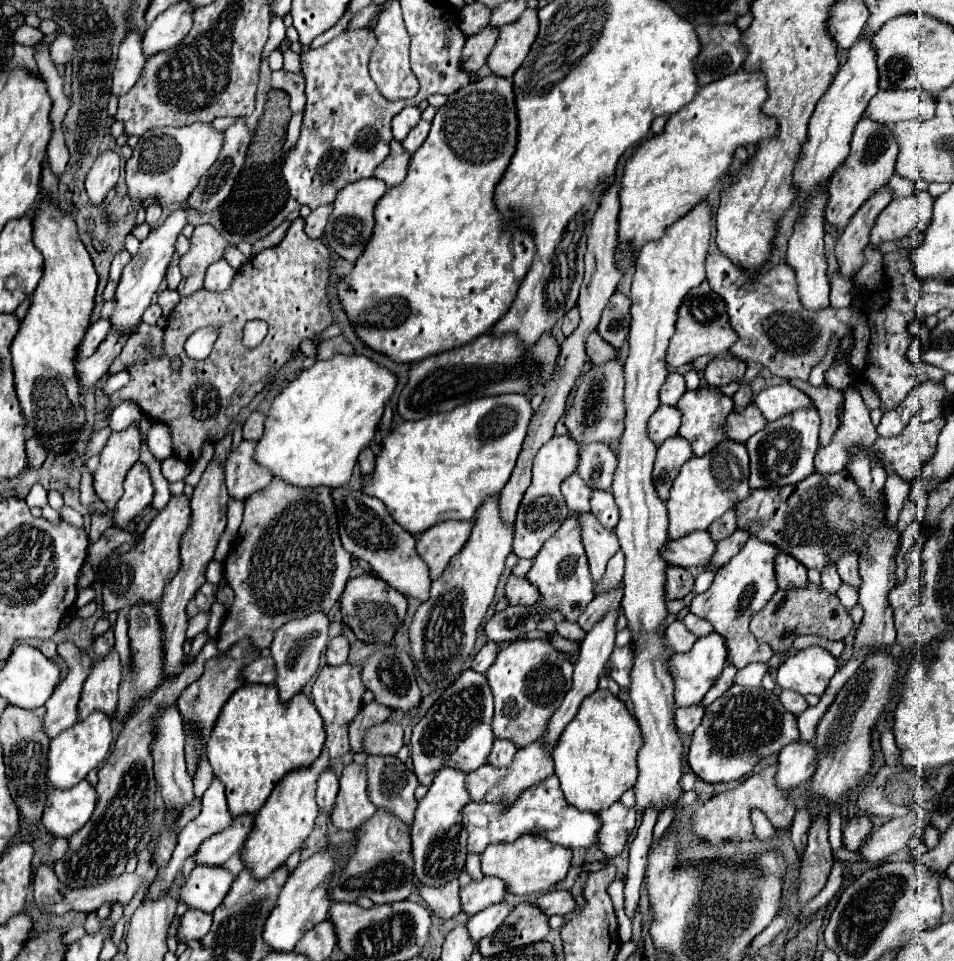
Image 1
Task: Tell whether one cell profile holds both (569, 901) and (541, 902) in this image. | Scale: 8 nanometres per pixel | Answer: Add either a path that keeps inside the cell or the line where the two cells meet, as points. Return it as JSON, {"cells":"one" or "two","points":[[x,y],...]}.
{"cells":"one","points":[[556,898]]}

